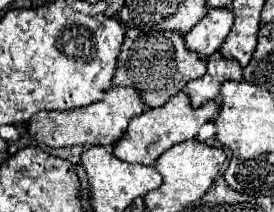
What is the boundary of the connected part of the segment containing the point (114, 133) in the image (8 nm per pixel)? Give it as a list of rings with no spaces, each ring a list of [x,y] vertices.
[[[114,86],[112,90],[106,92],[106,98],[100,102],[94,102],[90,106],[84,108],[76,108],[76,110],[42,110],[36,116],[30,118],[28,124],[28,132],[32,134],[32,138],[36,142],[40,142],[42,146],[48,148],[62,148],[62,146],[112,146],[116,144],[122,134],[126,132],[128,122],[134,116],[140,116],[146,110],[144,100],[140,100],[140,92],[136,92],[136,88],[120,88]]]

